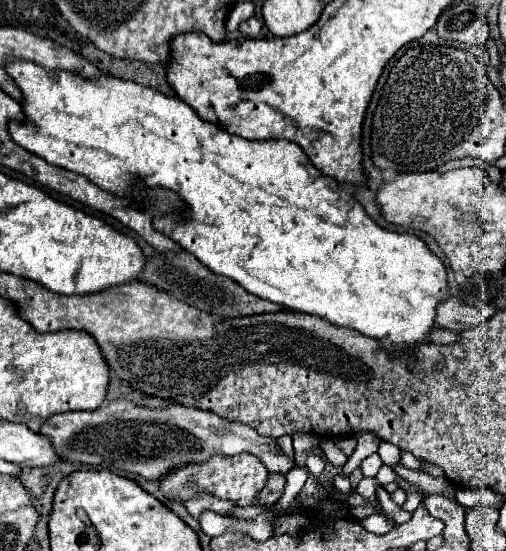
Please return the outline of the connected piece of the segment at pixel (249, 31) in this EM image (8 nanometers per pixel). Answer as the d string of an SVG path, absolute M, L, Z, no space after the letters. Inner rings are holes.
M251 16L249 20L245 20L245 22L241 22L241 24L239 24L239 30L241 30L241 34L243 34L243 36L255 38L255 36L261 32L261 22L259 22L255 16Z

